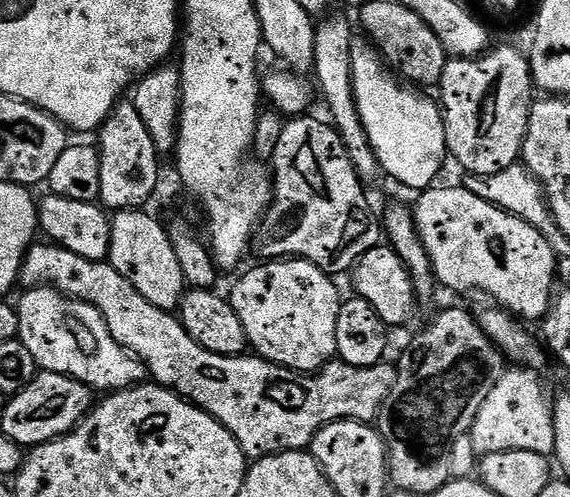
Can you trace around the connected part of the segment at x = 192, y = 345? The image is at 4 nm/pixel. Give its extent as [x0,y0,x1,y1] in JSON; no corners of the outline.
[19,243,398,459]

